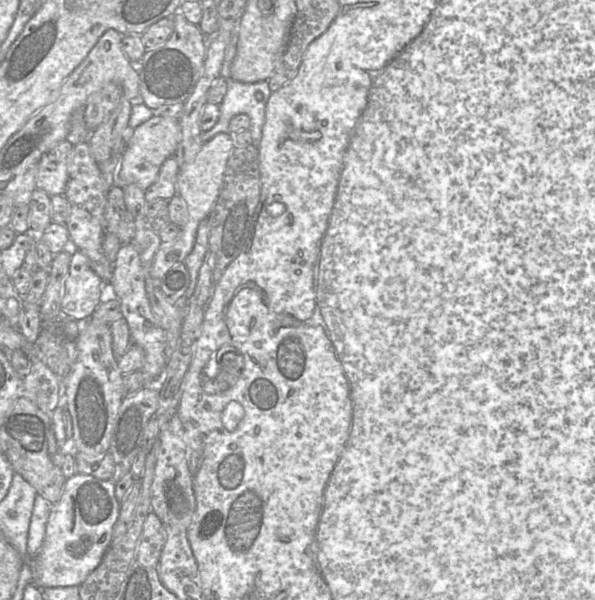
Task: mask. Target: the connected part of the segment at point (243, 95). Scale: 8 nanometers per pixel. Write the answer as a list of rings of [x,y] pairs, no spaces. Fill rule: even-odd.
[[[238,26],[237,30],[232,33],[231,40],[226,47],[225,57],[220,70],[220,77],[224,78],[227,83],[227,93],[223,101],[219,104],[220,116],[217,123],[208,131],[201,133],[201,140],[203,143],[212,139],[218,133],[229,133],[230,120],[238,114],[247,114],[250,117],[251,125],[250,130],[252,134],[252,145],[259,148],[263,126],[265,124],[266,105],[271,95],[268,81],[259,81],[255,83],[243,83],[232,79],[231,77],[231,64],[236,56],[238,44]]]

